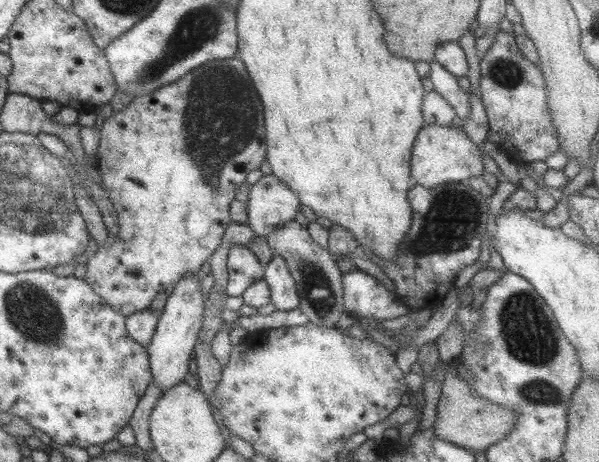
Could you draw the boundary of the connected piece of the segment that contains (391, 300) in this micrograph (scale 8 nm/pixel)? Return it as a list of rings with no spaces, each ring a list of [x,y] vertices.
[[[345,272],[341,275],[344,310],[359,318],[377,318],[378,321],[403,316],[408,306],[383,287],[375,277],[361,272]]]

